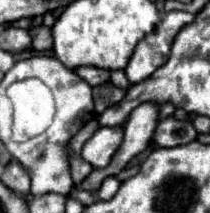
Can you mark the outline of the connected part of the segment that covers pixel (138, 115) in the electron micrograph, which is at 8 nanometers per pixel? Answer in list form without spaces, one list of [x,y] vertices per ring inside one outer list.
[[[143,102],[141,106],[137,106],[125,122],[125,138],[123,138],[121,148],[115,152],[111,164],[107,168],[93,170],[93,174],[77,188],[93,190],[93,188],[99,188],[107,176],[119,174],[127,166],[129,160],[133,160],[139,152],[143,152],[149,146],[157,124],[159,124],[157,102]]]

